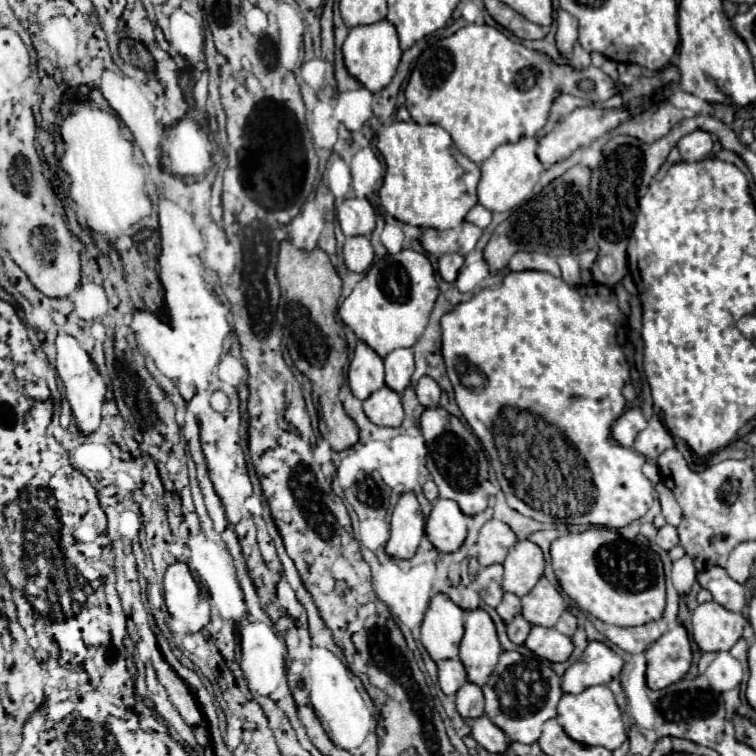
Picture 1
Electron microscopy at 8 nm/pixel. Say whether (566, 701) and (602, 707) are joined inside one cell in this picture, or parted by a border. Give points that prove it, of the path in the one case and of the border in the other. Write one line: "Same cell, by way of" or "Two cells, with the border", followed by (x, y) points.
Same cell, by way of (584, 708)

